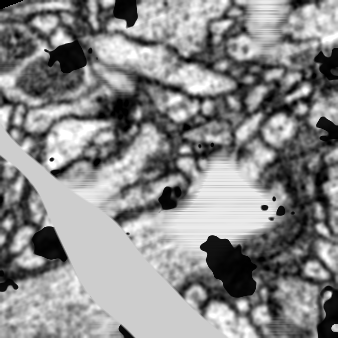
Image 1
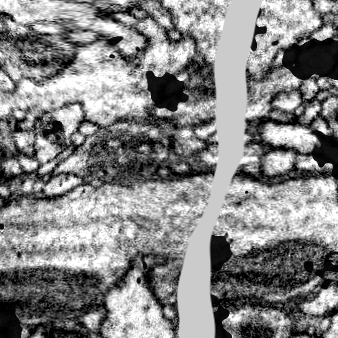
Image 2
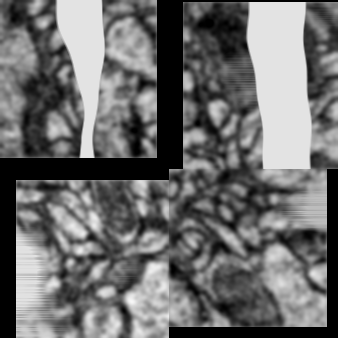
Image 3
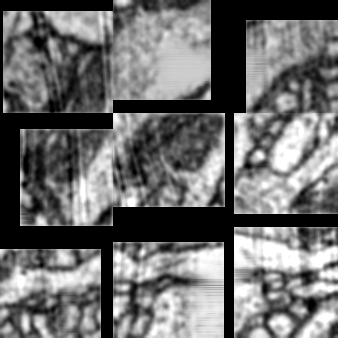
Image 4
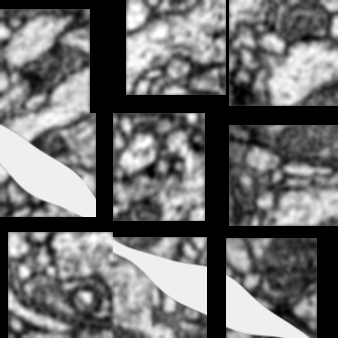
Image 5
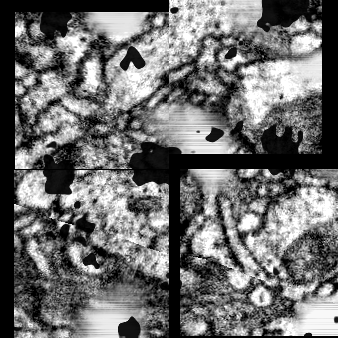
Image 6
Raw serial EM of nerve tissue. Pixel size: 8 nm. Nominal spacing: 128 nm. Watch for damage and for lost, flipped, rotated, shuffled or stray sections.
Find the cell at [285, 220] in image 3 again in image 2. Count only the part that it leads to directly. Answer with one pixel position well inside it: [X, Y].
[289, 100]

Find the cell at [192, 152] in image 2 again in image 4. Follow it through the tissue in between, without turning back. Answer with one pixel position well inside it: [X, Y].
[167, 194]

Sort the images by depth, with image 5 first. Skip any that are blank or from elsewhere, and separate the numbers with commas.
5, 6, 3, 1, 4, 2

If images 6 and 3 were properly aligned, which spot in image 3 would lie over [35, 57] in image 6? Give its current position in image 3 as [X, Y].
[113, 194]

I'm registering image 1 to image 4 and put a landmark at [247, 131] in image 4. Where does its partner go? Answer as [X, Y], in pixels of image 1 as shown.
[115, 171]

